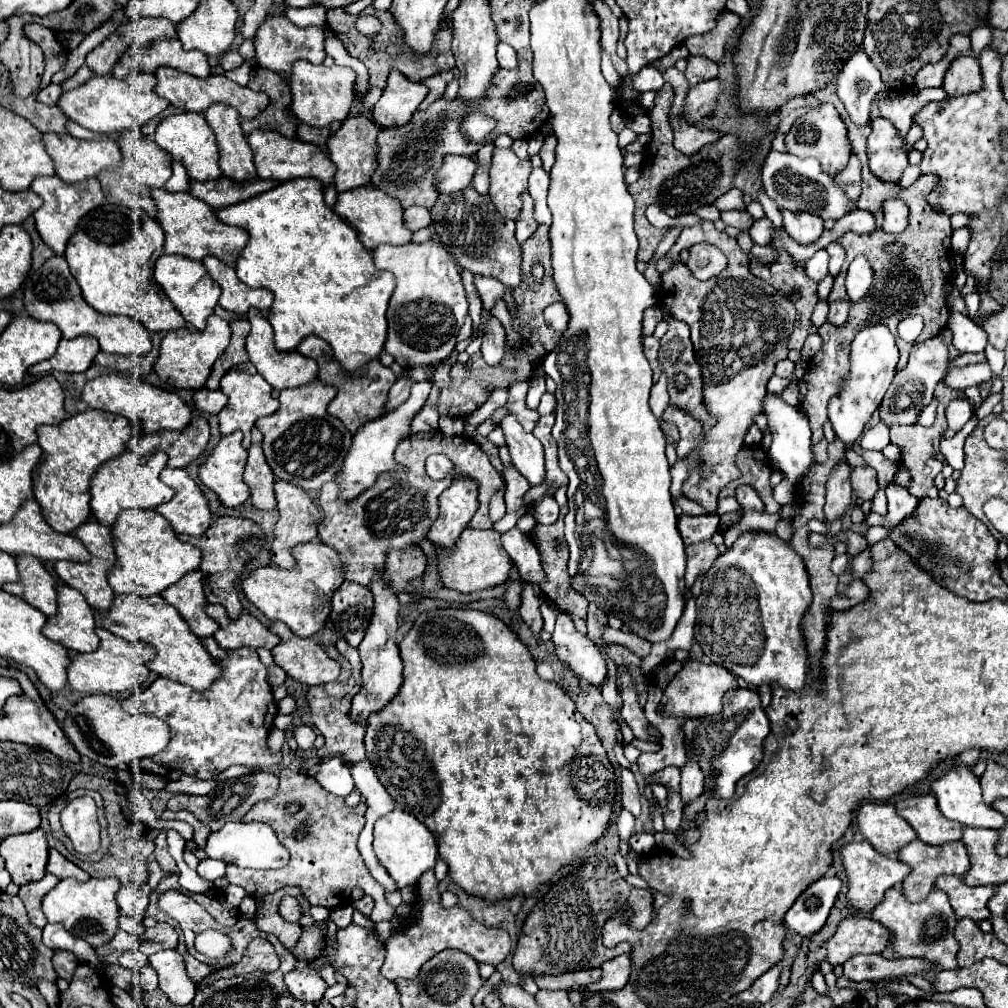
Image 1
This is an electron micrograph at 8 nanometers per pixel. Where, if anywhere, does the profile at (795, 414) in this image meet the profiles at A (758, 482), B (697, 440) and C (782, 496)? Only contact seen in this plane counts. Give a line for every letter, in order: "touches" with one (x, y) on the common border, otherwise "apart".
A: touches (769, 458)
B: touches (761, 402)
C: touches (788, 481)

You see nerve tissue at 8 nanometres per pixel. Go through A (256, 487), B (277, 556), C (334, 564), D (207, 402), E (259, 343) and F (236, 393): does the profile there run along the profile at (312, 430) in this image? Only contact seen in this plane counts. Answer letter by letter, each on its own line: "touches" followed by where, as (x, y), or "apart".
A: touches (264, 453)
B: touches (293, 484)
C: apart
D: apart
E: touches (295, 386)
F: touches (274, 411)

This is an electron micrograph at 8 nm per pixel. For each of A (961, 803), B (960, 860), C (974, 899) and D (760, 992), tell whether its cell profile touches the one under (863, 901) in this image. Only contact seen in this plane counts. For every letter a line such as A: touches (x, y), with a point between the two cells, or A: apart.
A: apart
B: touches (904, 864)
C: apart
D: apart

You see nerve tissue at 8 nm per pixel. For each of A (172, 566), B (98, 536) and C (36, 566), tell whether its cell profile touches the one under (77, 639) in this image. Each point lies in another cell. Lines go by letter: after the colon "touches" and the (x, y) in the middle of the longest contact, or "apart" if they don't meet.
A: apart
B: touches (82, 595)
C: touches (56, 603)

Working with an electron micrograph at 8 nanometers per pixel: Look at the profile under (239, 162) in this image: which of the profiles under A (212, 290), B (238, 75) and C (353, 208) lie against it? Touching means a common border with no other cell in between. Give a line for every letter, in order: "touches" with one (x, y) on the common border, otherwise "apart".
A: apart
B: apart
C: apart

